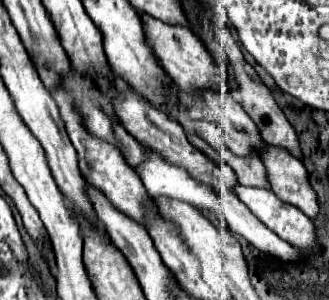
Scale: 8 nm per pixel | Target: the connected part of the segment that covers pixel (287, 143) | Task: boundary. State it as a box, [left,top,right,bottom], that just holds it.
[226,43,302,161]

